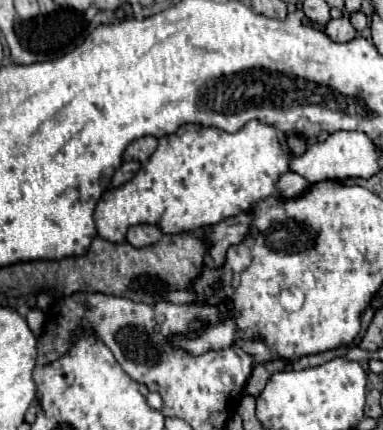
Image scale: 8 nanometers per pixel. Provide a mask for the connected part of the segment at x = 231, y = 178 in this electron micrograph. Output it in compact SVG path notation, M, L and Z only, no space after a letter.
M259 120L247 122L239 132L233 134L201 124L183 124L177 128L177 132L159 138L157 150L127 184L109 188L101 196L95 208L97 232L103 240L123 242L127 228L135 224L153 224L163 234L199 232L207 226L215 226L225 218L253 210L253 206L265 198L279 198L281 194L277 190L277 182L283 174L291 172L293 158L295 156L287 146L285 134Z

